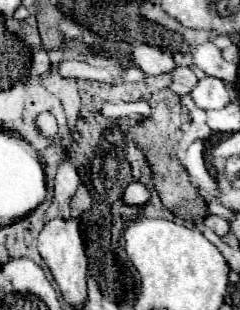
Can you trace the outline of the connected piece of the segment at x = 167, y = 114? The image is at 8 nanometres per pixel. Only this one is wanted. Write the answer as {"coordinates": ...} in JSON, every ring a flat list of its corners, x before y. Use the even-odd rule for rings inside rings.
{"coordinates":[[164,88,156,94,150,96,150,116,138,122,128,130,128,136,136,142,136,146,144,152,150,170,152,170,152,182,154,188,162,200,162,204,176,216,186,220,188,224,202,222,206,216,206,200,198,194,198,190,190,184,188,172,180,164,180,160,174,154,174,142,178,140,178,130,184,120,188,120,188,110,180,104,180,96,174,94,172,90]]}

